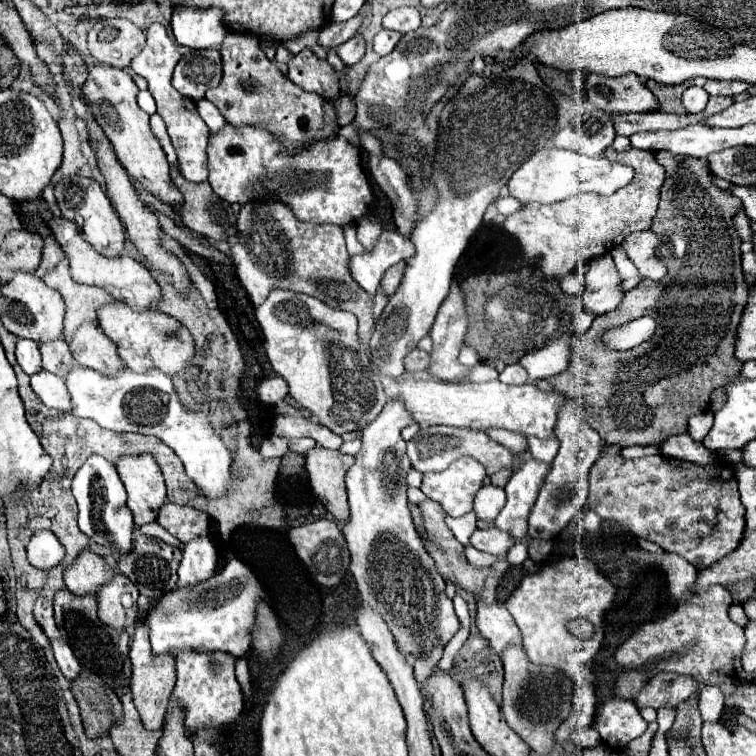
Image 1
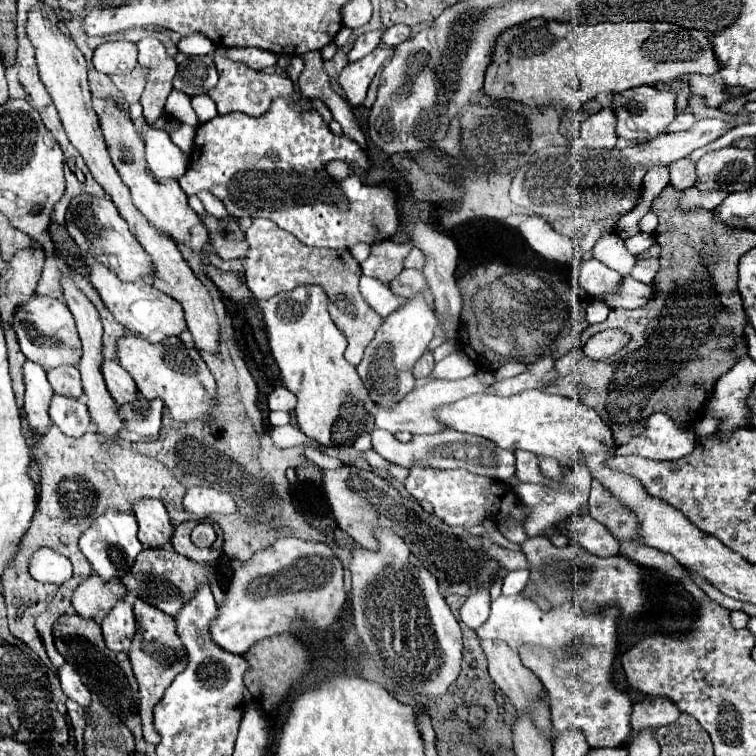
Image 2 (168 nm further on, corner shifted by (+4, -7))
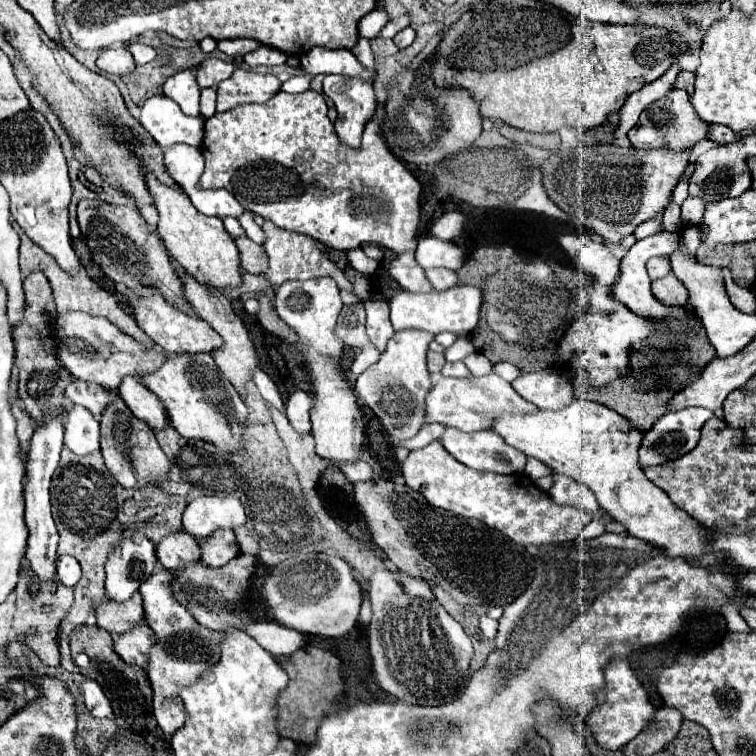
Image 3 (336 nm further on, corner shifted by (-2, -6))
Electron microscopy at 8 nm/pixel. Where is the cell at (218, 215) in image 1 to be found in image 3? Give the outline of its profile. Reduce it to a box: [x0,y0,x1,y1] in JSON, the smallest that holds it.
[234,237,268,273]

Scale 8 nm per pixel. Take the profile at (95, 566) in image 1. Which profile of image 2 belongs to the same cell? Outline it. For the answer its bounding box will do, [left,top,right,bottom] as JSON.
[72,576,128,622]

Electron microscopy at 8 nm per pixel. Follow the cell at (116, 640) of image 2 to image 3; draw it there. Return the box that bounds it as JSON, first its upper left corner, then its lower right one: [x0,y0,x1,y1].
[114,623,154,667]

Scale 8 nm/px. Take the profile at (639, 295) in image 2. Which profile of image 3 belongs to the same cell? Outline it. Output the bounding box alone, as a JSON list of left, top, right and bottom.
[652,273,688,305]

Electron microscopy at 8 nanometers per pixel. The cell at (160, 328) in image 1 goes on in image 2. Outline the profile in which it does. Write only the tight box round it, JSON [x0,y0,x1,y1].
[118,336,216,422]

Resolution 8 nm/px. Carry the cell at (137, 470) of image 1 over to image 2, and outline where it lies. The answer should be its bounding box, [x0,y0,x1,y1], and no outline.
[134,500,172,548]

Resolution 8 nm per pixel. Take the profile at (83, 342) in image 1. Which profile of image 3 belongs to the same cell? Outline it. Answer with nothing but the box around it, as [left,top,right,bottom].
[118,375,170,431]

